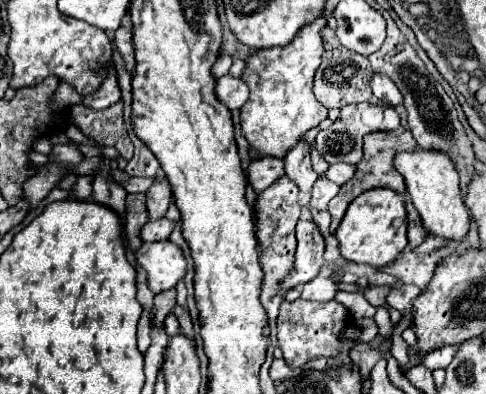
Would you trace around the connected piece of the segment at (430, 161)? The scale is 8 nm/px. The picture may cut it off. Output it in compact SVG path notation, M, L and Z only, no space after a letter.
M414 148L410 152L398 152L394 156L394 168L402 174L406 192L410 194L424 222L424 228L430 234L460 242L468 232L470 212L464 206L462 192L458 186L458 172L452 166L452 160L448 160L448 154L440 150L424 150L424 148Z

